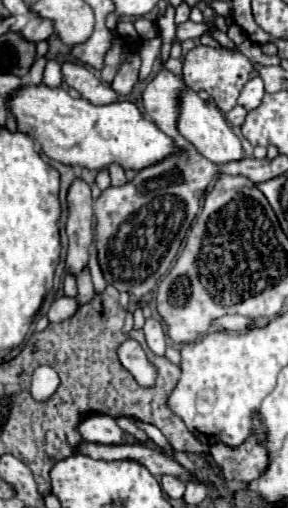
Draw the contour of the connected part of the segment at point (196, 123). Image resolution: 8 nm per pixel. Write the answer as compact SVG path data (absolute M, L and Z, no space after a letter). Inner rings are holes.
M185 89L185 93L183 93L181 115L179 115L179 121L177 121L177 129L187 141L191 141L195 145L195 149L201 155L205 155L213 163L223 165L223 163L231 163L231 161L241 161L245 157L239 137L231 131L231 127L227 125L223 113L217 109L217 105L213 101L203 101L191 89Z

